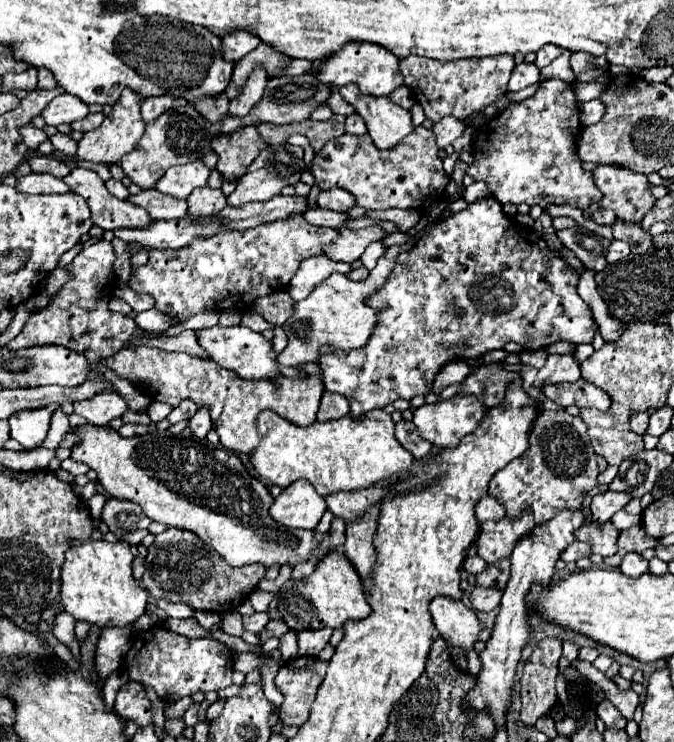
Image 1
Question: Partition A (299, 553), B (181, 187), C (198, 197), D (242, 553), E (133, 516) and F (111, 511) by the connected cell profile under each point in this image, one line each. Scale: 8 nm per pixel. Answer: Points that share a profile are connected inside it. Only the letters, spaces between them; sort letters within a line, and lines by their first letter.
A D
B
C
E F

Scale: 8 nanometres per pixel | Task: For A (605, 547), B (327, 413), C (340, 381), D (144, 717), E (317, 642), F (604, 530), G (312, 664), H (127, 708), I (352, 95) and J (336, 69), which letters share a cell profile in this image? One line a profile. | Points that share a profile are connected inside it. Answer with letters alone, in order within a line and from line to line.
A F
B
C
D H
E
G
I
J

